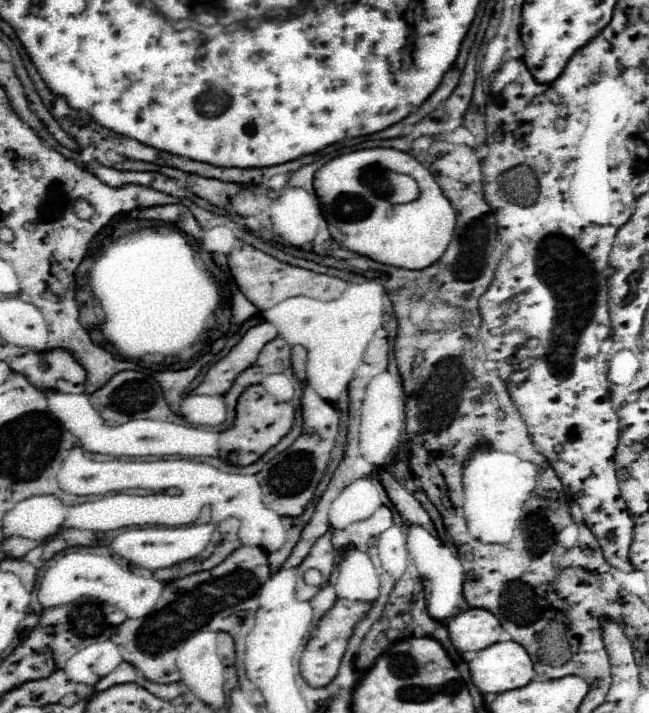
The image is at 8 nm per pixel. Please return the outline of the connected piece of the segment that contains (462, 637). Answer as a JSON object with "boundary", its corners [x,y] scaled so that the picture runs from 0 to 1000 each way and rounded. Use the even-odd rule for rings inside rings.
{"boundary":[[[720,854],[689,874],[695,902],[704,913],[741,913],[769,899],[772,874],[750,854]]]}

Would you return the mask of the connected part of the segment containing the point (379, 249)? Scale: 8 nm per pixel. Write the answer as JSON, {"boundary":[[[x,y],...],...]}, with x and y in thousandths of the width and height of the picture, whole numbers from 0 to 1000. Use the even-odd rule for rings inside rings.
{"boundary":[[[578,206],[578,209],[559,209],[559,212],[522,217],[488,237],[482,259],[485,259],[485,271],[492,276],[498,302],[507,313],[510,332],[525,346],[532,346],[544,355],[553,355],[559,360],[569,360],[581,369],[606,372],[606,374],[618,374],[618,377],[655,377],[676,366],[676,360],[686,355],[686,349],[698,332],[698,324],[701,324],[698,288],[683,273],[683,268],[673,259],[673,254],[667,251],[667,245],[636,217],[630,217],[624,212]],[[599,240],[633,245],[646,257],[646,265],[649,265],[646,279],[639,279],[636,285],[627,285],[627,288],[606,288],[596,279],[584,276],[581,273],[581,245],[593,245]]]}

